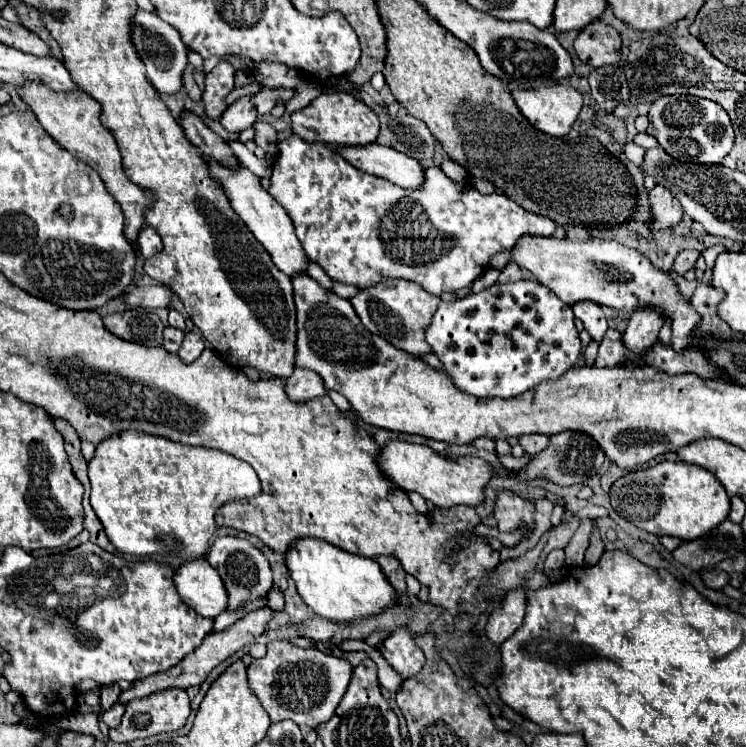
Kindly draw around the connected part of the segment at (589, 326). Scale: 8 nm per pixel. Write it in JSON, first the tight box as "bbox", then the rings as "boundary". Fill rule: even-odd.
{"bbox":[572,302,608,340],"boundary":[[[574,302],[572,310],[574,310],[574,316],[578,320],[582,320],[584,328],[590,332],[590,336],[594,340],[604,338],[604,334],[608,330],[608,322],[604,318],[600,304],[596,304],[596,302]]]}

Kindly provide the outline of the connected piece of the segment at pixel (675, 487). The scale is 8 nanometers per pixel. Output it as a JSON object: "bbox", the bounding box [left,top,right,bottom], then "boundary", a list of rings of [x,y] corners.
{"bbox":[610,462,730,540],"boundary":[[[662,462],[662,464],[656,464],[654,468],[636,470],[622,476],[620,480],[614,482],[610,490],[610,500],[612,500],[612,508],[634,526],[656,536],[668,534],[682,540],[696,540],[704,536],[714,526],[720,526],[728,518],[728,512],[730,512],[730,496],[724,490],[724,486],[720,486],[716,476],[704,468],[684,464],[684,462]]]}

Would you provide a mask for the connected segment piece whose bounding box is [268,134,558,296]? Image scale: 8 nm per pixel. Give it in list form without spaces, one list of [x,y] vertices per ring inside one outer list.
[[[292,134],[290,138],[278,142],[278,158],[274,162],[274,168],[272,168],[272,178],[270,178],[270,188],[268,192],[274,196],[274,200],[286,210],[286,214],[292,218],[294,222],[294,228],[296,228],[296,236],[306,252],[306,256],[310,260],[314,260],[316,264],[320,264],[326,274],[332,278],[332,280],[340,280],[344,284],[352,284],[356,288],[368,288],[372,284],[378,282],[378,278],[382,276],[390,276],[390,278],[404,278],[404,280],[412,280],[412,282],[418,282],[424,290],[440,296],[442,292],[454,292],[454,290],[460,290],[464,286],[470,286],[486,268],[488,268],[488,260],[490,256],[494,256],[496,252],[502,252],[502,250],[508,250],[516,244],[516,238],[520,238],[522,234],[534,234],[534,236],[552,236],[554,230],[556,230],[556,222],[542,216],[542,214],[532,214],[532,212],[526,212],[524,208],[520,208],[512,198],[508,198],[506,194],[498,194],[498,192],[492,192],[492,194],[480,194],[472,184],[466,184],[466,182],[454,182],[450,180],[438,166],[430,166],[424,170],[424,184],[416,190],[404,190],[384,178],[378,178],[378,176],[372,176],[372,174],[366,174],[366,172],[360,172],[358,168],[354,168],[352,164],[348,164],[344,158],[340,158],[340,154],[334,154],[332,150],[328,150],[326,146],[322,144],[310,144],[310,142],[304,142],[302,138],[296,138],[296,134]]]

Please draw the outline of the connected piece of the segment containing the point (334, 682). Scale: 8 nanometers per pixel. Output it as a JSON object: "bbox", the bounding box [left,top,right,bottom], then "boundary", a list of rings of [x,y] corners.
{"bbox":[248,640,352,728],"boundary":[[[288,640],[268,642],[268,654],[248,666],[248,686],[272,722],[294,720],[298,726],[316,728],[332,718],[352,676],[352,666],[316,648],[298,648]]]}

